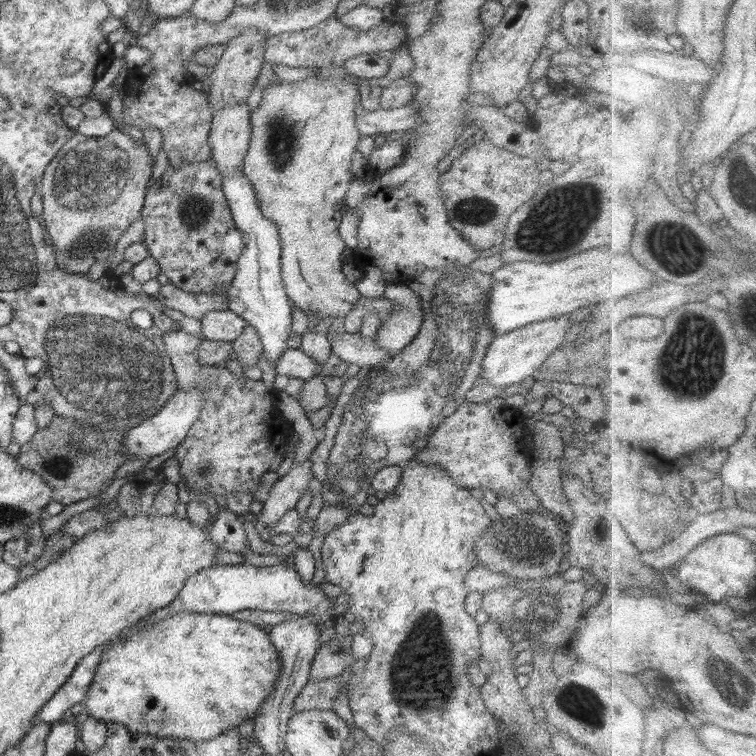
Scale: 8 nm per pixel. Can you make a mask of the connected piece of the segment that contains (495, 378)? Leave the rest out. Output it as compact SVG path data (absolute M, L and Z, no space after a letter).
M564 315L532 323L496 337L484 354L481 364L482 380L492 386L509 386L520 383L528 376L536 375L538 368L544 364L547 357L564 342L566 338L564 332L568 332L568 328L570 320Z

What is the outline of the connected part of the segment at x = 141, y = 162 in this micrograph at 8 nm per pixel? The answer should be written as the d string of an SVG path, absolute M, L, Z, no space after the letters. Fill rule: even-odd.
M120 128L105 138L74 133L46 167L39 188L42 195L42 223L51 245L56 248L55 259L60 270L78 275L88 273L94 262L109 260L116 250L116 243L134 220L139 220L145 204L146 187L152 176L152 157L146 144L138 145Z

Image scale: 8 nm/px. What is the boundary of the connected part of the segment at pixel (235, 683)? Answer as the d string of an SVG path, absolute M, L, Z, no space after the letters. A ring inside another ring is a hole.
M180 611L176 615L170 615L164 620L147 624L137 632L127 632L123 638L119 638L105 654L101 656L100 663L96 667L96 677L92 679L86 700L83 706L88 708L89 716L104 723L116 723L130 729L130 732L137 734L151 734L163 738L177 740L189 740L191 744L199 740L212 740L231 728L238 727L245 720L255 719L260 712L264 701L270 696L271 690L275 687L276 679L280 675L280 662L277 648L272 644L269 634L263 627L236 620L230 615L222 614L196 614L188 611Z

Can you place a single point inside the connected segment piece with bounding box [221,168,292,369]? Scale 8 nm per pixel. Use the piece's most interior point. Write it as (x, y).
(256, 293)

